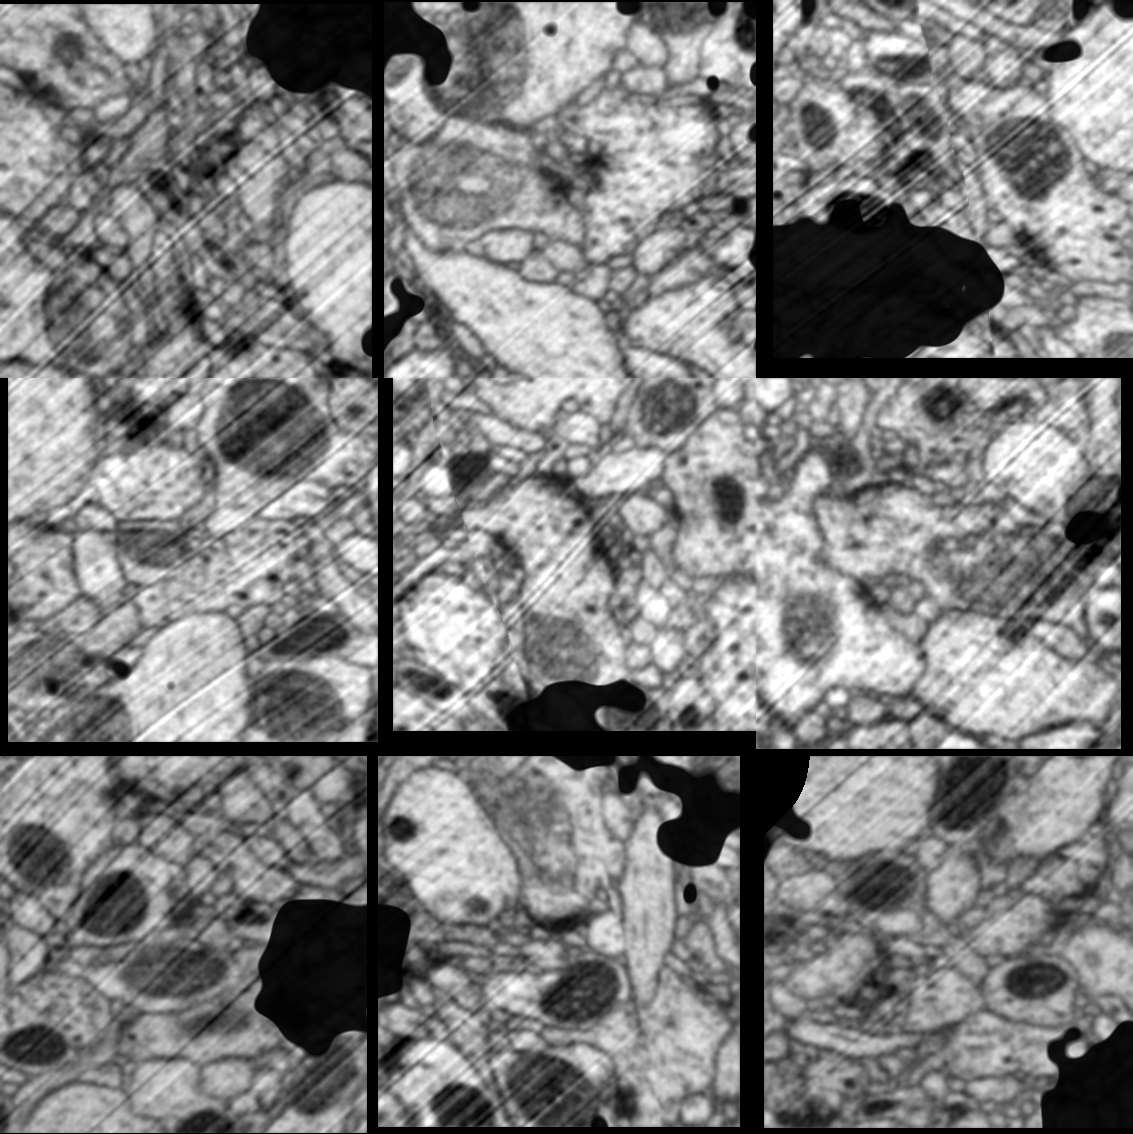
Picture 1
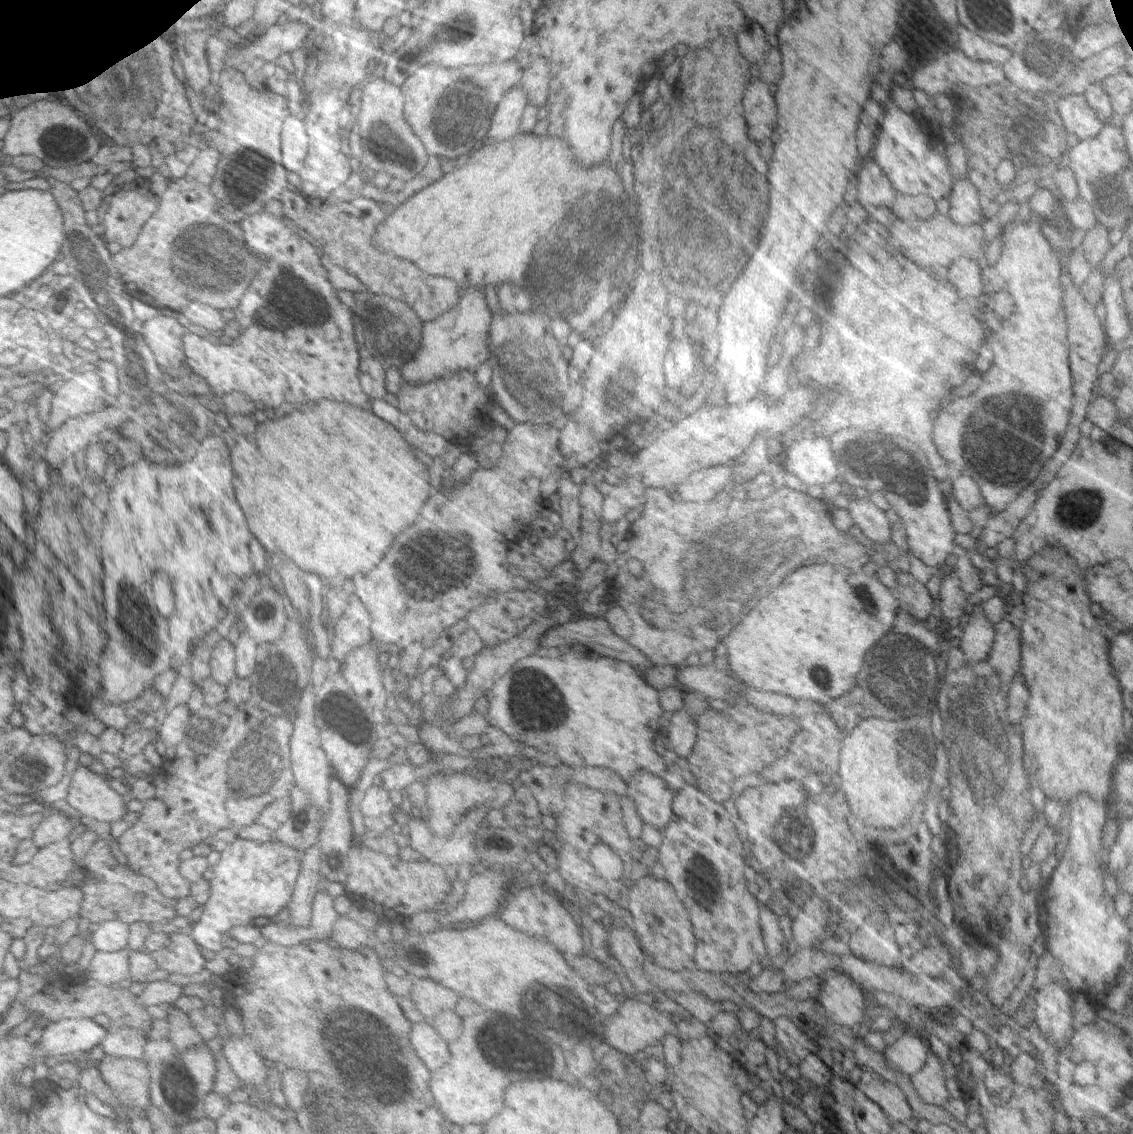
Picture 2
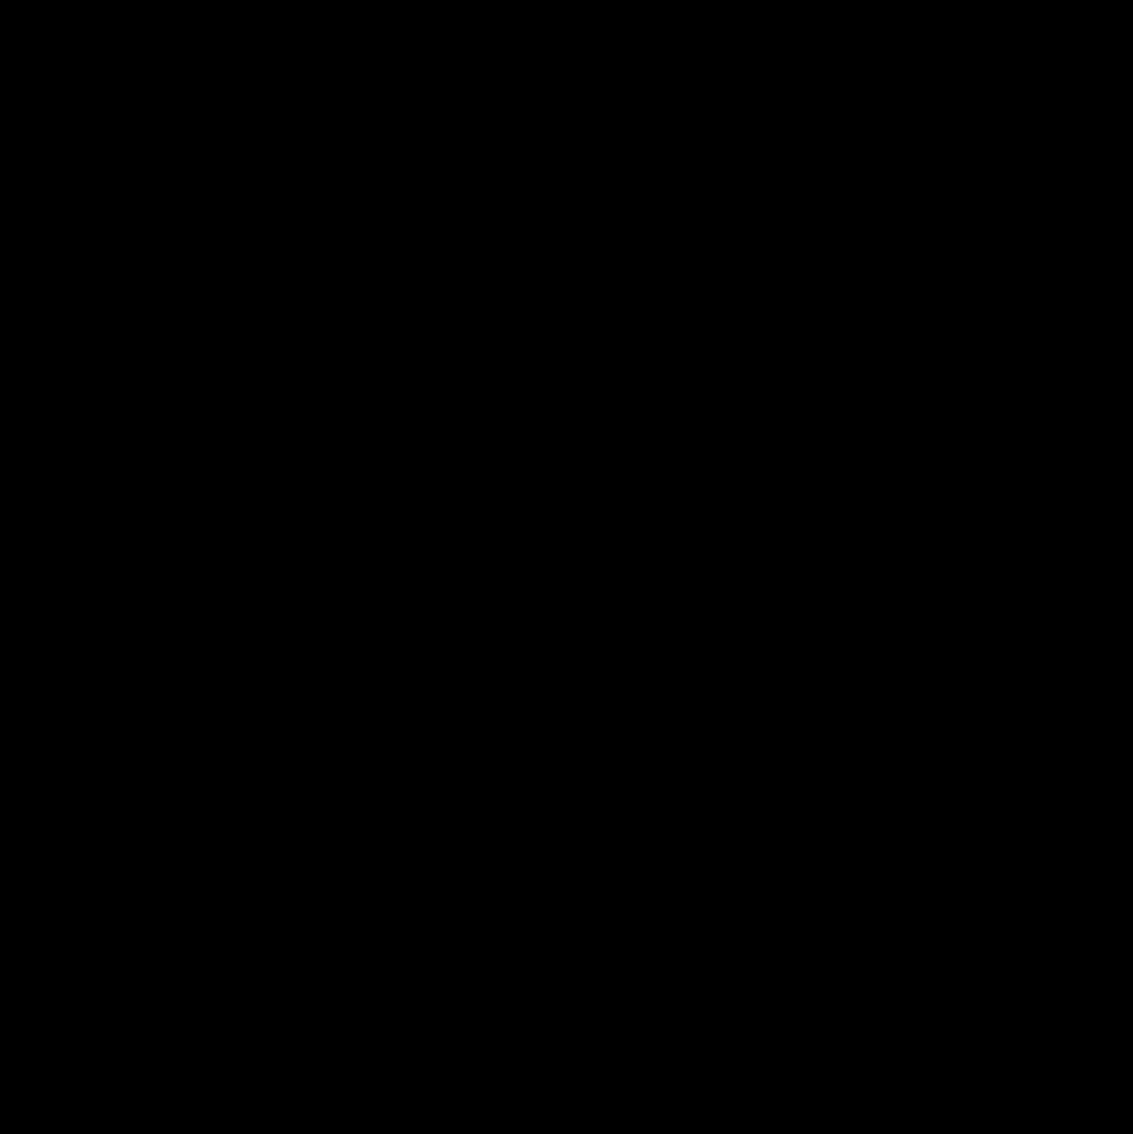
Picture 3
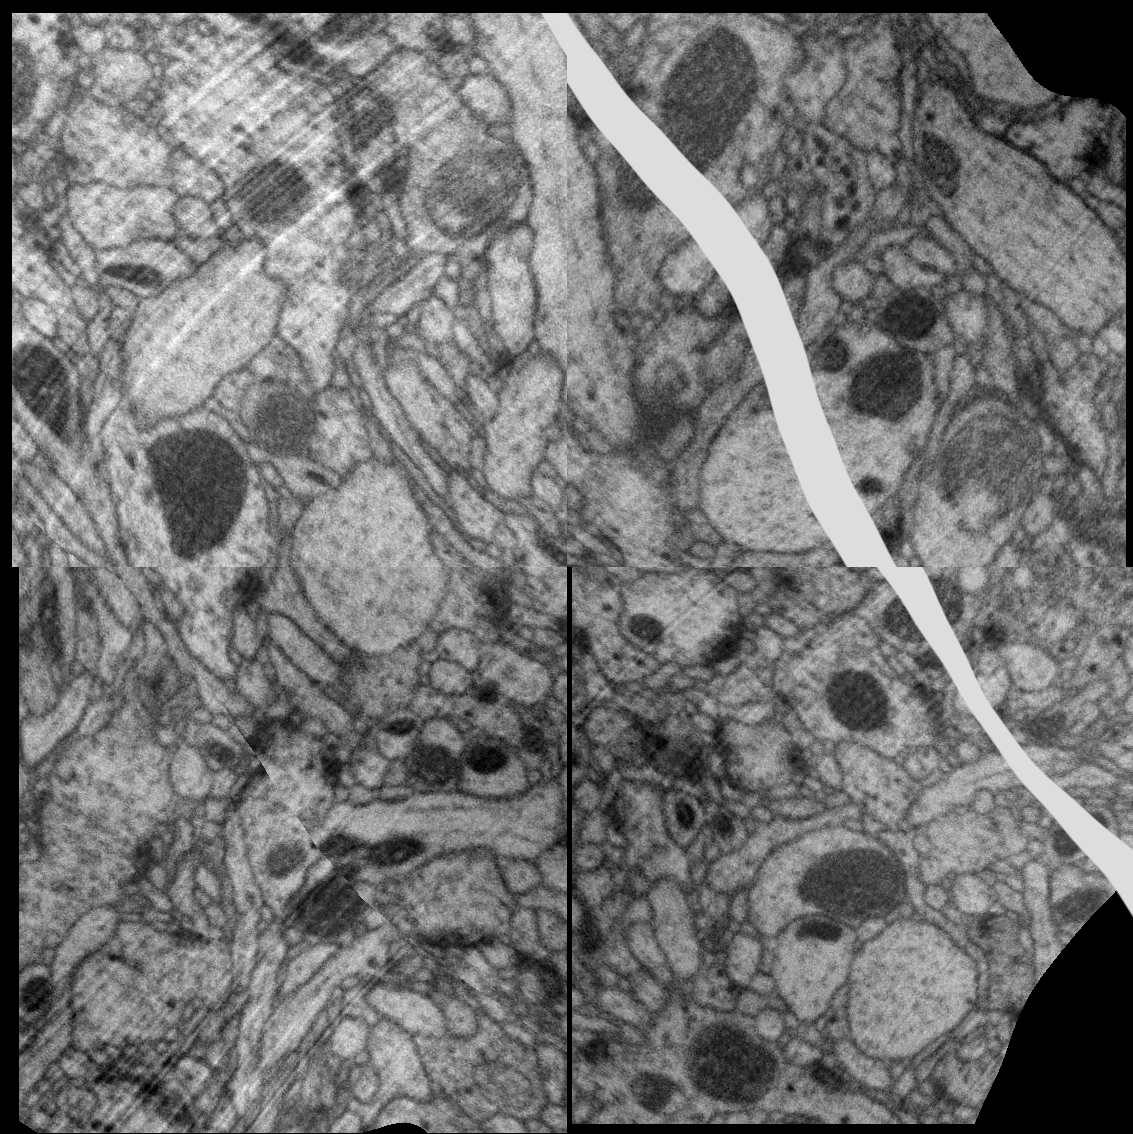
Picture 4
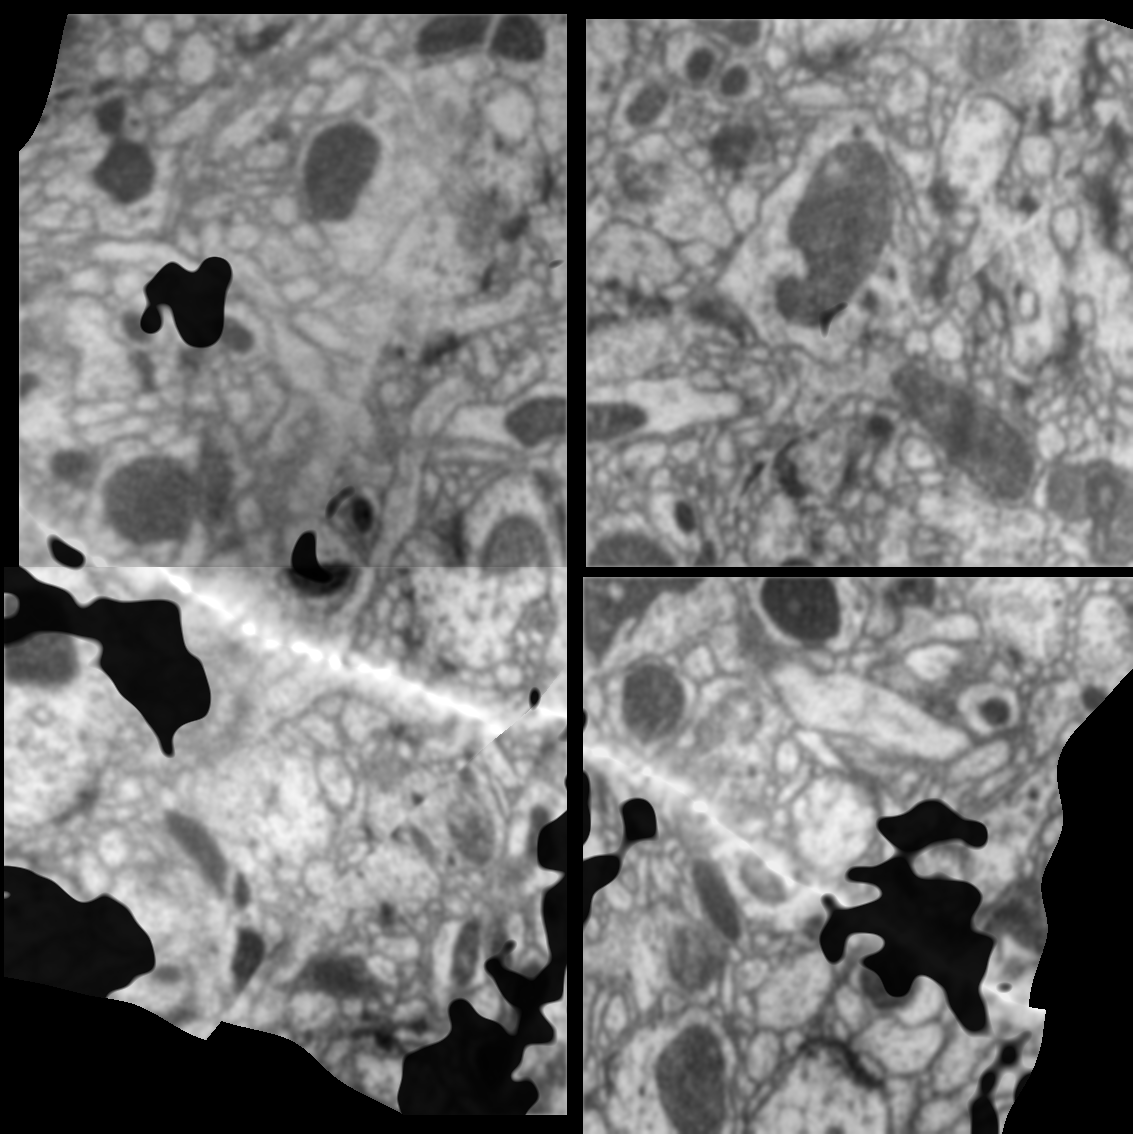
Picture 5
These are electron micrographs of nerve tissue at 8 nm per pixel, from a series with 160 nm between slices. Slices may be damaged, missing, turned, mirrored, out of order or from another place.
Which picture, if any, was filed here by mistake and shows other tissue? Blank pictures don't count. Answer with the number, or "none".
5

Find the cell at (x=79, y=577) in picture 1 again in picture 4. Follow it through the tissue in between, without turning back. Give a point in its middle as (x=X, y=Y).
(x=265, y=132)

